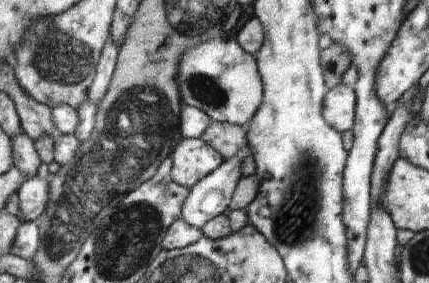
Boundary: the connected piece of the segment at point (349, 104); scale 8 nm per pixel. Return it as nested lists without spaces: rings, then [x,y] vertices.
[[[342,82],[328,89],[328,92],[325,92],[324,112],[321,116],[324,116],[325,122],[337,129],[337,132],[351,131],[356,124],[356,92],[354,89]]]

